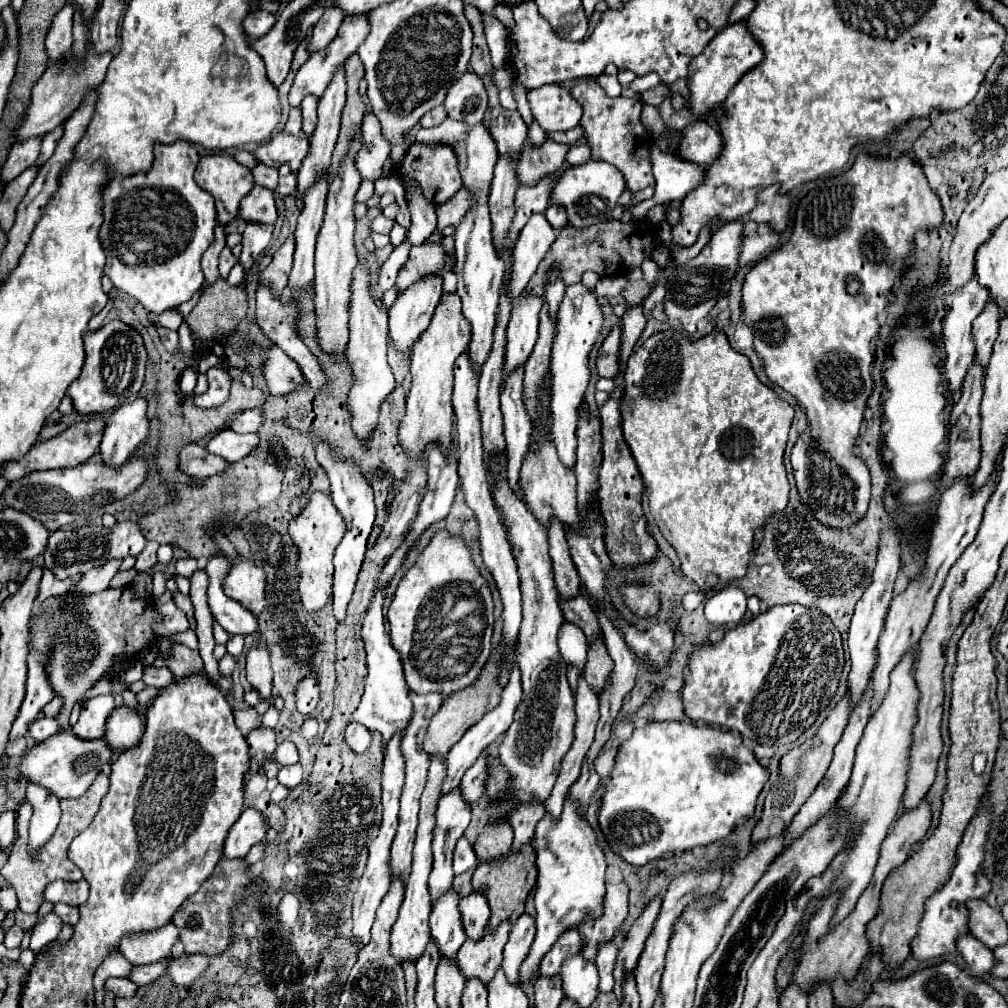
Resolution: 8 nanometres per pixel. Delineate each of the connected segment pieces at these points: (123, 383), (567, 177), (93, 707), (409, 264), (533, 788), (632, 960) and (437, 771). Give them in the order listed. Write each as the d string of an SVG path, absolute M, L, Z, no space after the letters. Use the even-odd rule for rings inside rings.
M111 321L93 333L85 333L85 363L81 375L71 383L69 397L79 415L95 415L117 409L127 399L137 397L143 385L147 351L141 335L121 321Z
M587 161L581 165L571 165L565 171L561 171L559 179L551 187L551 203L563 207L567 211L567 219L573 227L591 227L597 223L603 223L611 219L611 211L617 205L617 199L625 191L623 175L611 167L611 163L605 161ZM595 195L595 197L589 197Z
M99 695L89 699L81 707L79 721L71 727L71 733L79 739L101 739L105 733L105 721L113 711L115 703L111 695Z
M438 242L428 244L428 250L420 250L419 246L413 246L410 249L408 260L398 273L396 285L404 290L421 276L432 272L443 275L445 282L443 293L456 292L456 275L445 265L444 252Z
M505 453L503 463L499 465L499 503L503 503L507 519L511 519L511 537L507 539L517 559L523 593L523 627L517 647L517 667L521 669L523 699L515 711L515 721L499 745L499 759L511 775L511 783L499 799L489 799L489 825L501 825L509 821L511 811L519 803L543 803L547 799L557 779L559 763L573 743L575 727L575 699L567 683L567 667L557 647L557 631L565 619L551 575L551 559L547 555L547 529L541 527L537 519L531 519L531 513L519 503L519 499L515 499L515 495L511 495L511 489L507 487L507 479L503 475L503 467L507 465Z
M655 895L643 909L643 913L637 917L637 921L631 925L627 937L625 937L625 943L623 943L623 949L619 951L617 955L617 961L615 961L615 989L613 993L617 995L617 999L621 1001L623 997L623 991L619 991L619 983L623 981L623 975L627 971L635 971L635 963L639 961L639 955L643 951L643 943L647 939L647 933L651 933L651 927L659 915L659 907L661 907L661 895Z
M431 759L431 767L429 767L429 781L427 787L423 791L421 797L421 813L419 813L419 827L417 827L417 839L415 839L415 849L413 849L413 871L407 883L407 891L405 891L405 901L401 905L399 911L399 919L395 921L393 929L391 929L391 955L399 961L417 961L427 943L431 941L431 933L427 931L427 923L429 923L429 915L431 915L431 899L427 899L427 875L431 873L431 831L433 831L433 815L435 815L435 807L439 801L439 779L443 779L443 759Z

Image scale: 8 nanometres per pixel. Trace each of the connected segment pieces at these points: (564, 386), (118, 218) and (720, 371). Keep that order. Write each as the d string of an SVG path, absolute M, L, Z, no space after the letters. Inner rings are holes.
M583 283L569 285L557 311L557 337L555 337L553 355L551 355L553 439L557 445L559 457L563 459L563 463L567 463L567 467L573 467L575 463L575 447L577 447L575 431L577 431L577 421L579 421L579 405L583 401L583 395L589 383L587 357L589 357L593 343L599 337L601 327L603 327L603 315L601 315L601 307L595 295Z
M189 141L155 145L155 161L151 171L137 173L131 177L117 175L111 179L103 193L105 221L101 225L99 237L107 255L105 275L113 281L117 291L131 295L139 305L143 305L151 313L163 313L173 307L179 307L203 287L199 259L203 257L205 249L215 241L217 211L211 195L207 195L207 191L203 191L193 179L197 161L199 153Z
M661 331L651 335L631 357L627 363L625 371L625 393L621 399L621 411L623 411L623 437L637 461L639 473L645 483L645 497L649 501L649 517L657 523L661 535L675 547L679 559L681 559L681 569L685 577L689 577L693 583L699 585L699 589L705 593L709 591L719 591L725 585L729 585L735 579L741 579L747 571L747 565L751 561L753 553L753 535L755 529L763 527L765 521L787 507L789 501L789 481L787 481L787 471L783 465L783 453L787 447L789 439L789 429L793 423L793 407L777 397L775 391L771 391L767 385L763 385L757 375L751 369L751 363L745 355L737 353L731 349L727 335L721 331L709 333L697 341L687 339L681 331Z

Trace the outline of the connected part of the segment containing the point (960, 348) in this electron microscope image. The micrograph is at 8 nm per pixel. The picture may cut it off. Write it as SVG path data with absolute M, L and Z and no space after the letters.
M973 277L965 287L959 289L959 293L953 293L951 299L953 303L951 303L949 315L943 321L941 341L945 347L945 377L949 381L951 393L959 393L963 389L967 369L971 367L975 359L975 345L971 343L971 323L987 305L987 291L983 291L983 287L979 287L979 283L975 283L975 277Z

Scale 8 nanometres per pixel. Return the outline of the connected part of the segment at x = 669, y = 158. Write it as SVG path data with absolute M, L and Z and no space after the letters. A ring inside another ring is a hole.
M651 143L649 159L657 185L651 199L634 206L632 220L636 222L644 220L647 212L655 205L663 205L667 201L681 201L687 191L691 191L691 187L697 187L703 179L701 165L681 161L673 153L661 151L657 143Z

